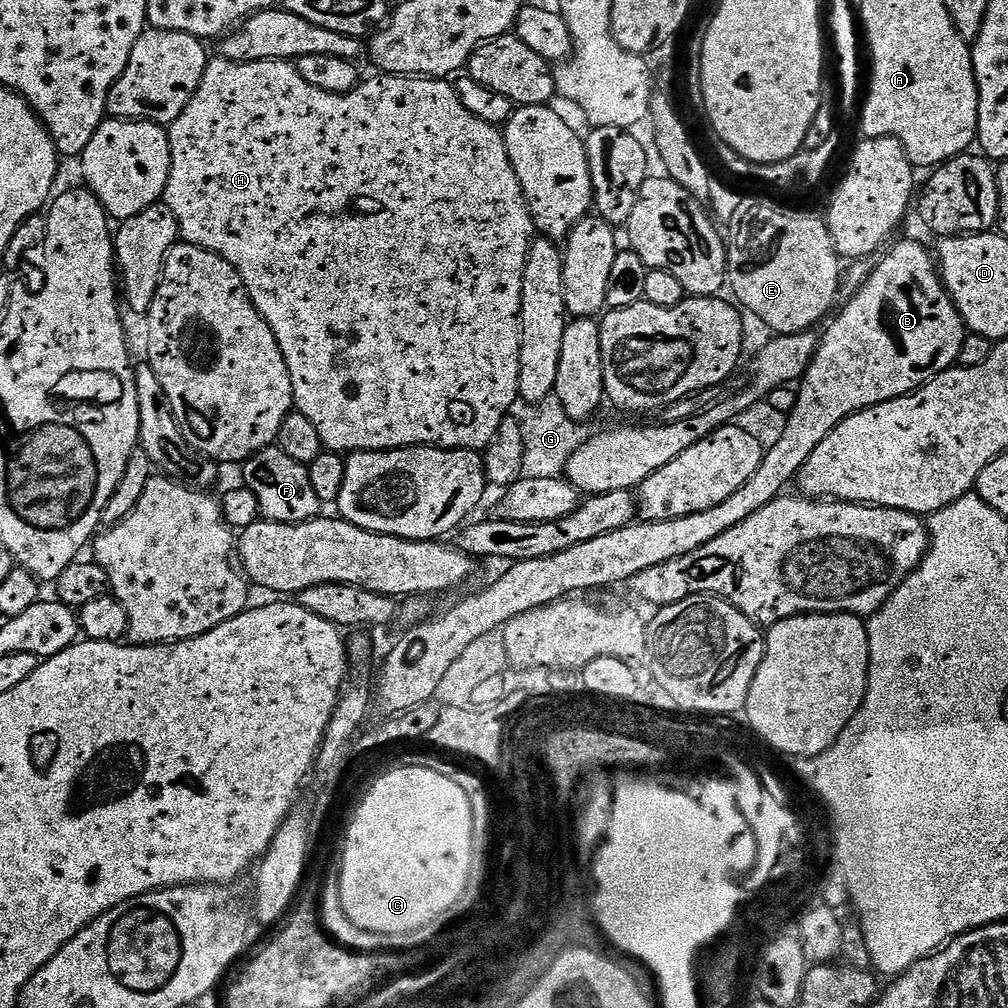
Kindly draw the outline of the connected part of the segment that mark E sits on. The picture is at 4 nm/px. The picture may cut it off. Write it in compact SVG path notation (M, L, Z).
M749 194L743 197L738 210L730 214L729 220L732 221L728 224L728 232L726 228L726 284L730 292L732 288L733 294L736 295L735 303L745 313L753 312L766 327L773 328L771 331L781 336L815 329L815 324L833 311L832 303L835 302L836 295L839 297L842 292L842 258L836 253L827 223L821 217L819 220L808 212L791 212L790 209L779 208L760 196Z

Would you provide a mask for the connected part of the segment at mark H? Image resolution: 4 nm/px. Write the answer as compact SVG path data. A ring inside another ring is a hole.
M223 58L209 59L206 70L202 74L202 82L190 98L186 110L178 114L173 124L167 125L166 131L170 142L172 165L170 178L164 191L162 202L174 210L174 218L178 218L180 240L185 244L193 244L202 250L210 250L218 254L242 278L254 306L262 314L262 318L274 330L274 338L282 350L282 358L286 358L286 366L290 370L292 398L295 411L301 412L314 427L318 429L318 438L322 438L325 449L329 452L351 454L354 452L388 452L392 448L466 448L469 450L487 449L496 438L504 419L513 411L512 403L517 403L518 370L520 369L520 307L522 306L522 278L526 270L526 258L534 239L532 215L528 209L528 197L524 195L518 182L518 174L514 174L514 166L510 162L510 154L506 154L506 142L503 131L490 122L482 122L466 106L462 106L462 98L458 98L455 83L444 78L421 78L418 76L390 76L376 74L373 80L365 79L356 85L356 89L346 94L330 94L326 90L318 90L318 86L310 86L302 74L298 74L295 63L287 60L267 60L266 62L246 62L239 64Z

